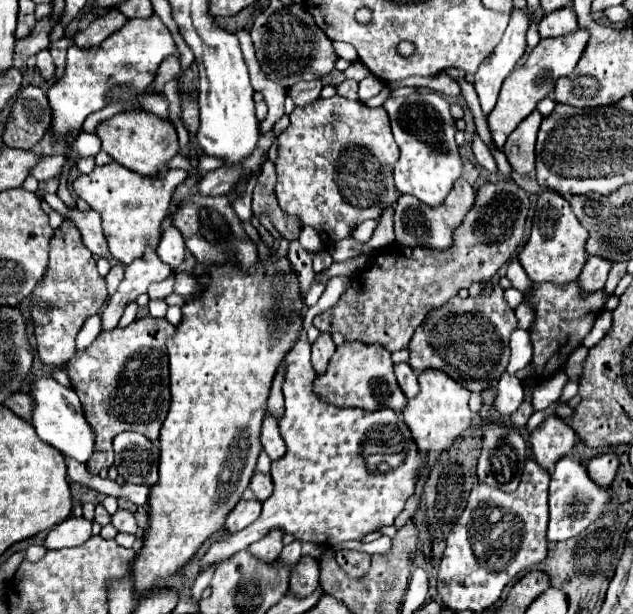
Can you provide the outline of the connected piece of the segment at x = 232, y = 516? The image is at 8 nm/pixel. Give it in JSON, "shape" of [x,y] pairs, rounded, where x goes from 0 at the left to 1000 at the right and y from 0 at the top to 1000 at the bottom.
{"shape":[[[379,814],[370,831],[357,844],[357,863],[360,866],[376,866],[398,853],[414,834],[414,818],[411,814]]]}

